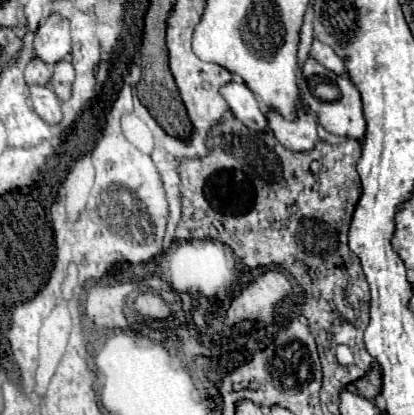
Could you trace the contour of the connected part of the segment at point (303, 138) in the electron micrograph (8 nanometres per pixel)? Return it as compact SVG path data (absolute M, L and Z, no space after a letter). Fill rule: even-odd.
M302 102L298 104L296 116L292 120L284 118L280 112L276 112L272 108L266 110L266 118L268 118L268 126L274 132L274 136L288 150L302 152L302 150L312 150L314 148L314 144L318 140L316 122L314 122L312 114L304 108Z

